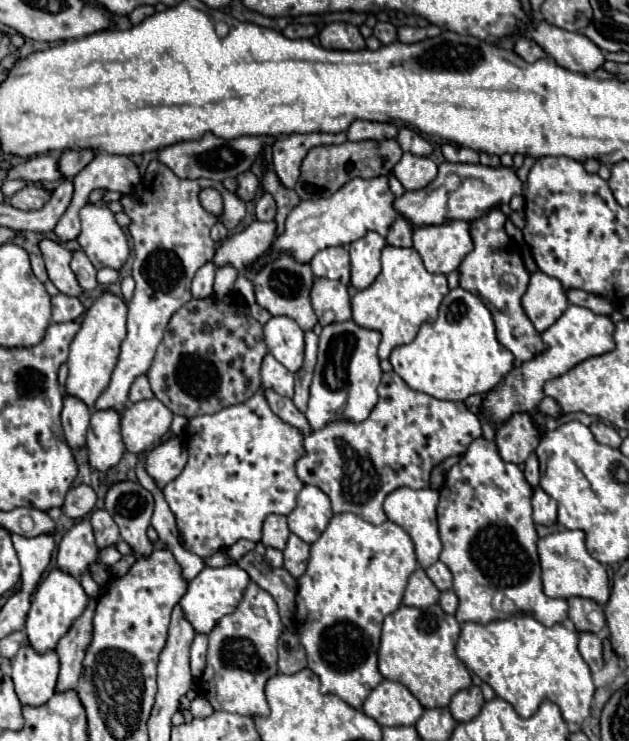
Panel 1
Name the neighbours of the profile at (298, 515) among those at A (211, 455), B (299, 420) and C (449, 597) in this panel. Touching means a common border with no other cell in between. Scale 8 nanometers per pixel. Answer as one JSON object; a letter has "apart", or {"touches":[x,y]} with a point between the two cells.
{"A":{"touches":[296,499]},"B":"apart","C":"apart"}

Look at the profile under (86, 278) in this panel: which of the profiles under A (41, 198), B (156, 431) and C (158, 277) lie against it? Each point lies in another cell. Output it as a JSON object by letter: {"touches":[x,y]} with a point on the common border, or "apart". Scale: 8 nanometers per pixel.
{"A":"apart","B":"apart","C":"apart"}

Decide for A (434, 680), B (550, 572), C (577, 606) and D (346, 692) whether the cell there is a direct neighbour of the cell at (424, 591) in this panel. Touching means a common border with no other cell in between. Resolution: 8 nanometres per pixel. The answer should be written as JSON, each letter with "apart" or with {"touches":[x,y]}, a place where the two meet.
{"A":{"touches":[420,607]},"B":"apart","C":"apart","D":{"touches":[406,585]}}

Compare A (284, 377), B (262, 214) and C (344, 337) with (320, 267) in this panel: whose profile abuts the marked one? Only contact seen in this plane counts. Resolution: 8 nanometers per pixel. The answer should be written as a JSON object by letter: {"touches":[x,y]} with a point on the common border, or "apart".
{"A":"apart","B":"apart","C":"apart"}

